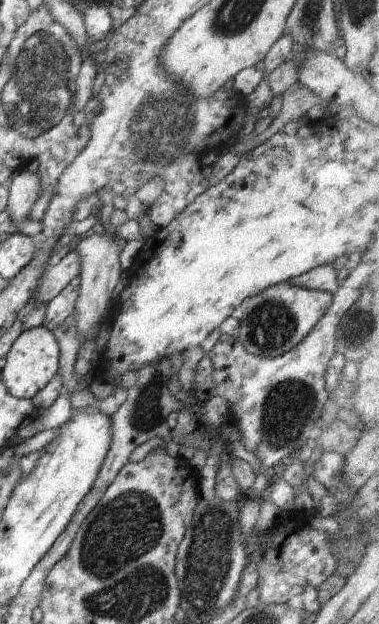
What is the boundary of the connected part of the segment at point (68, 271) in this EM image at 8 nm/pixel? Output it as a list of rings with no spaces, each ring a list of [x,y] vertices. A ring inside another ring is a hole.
[[[76,250],[70,251],[56,265],[48,266],[37,285],[38,299],[35,305],[47,305],[81,272],[81,255]]]

